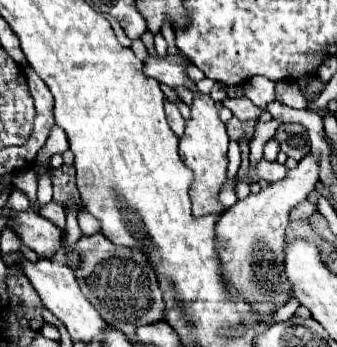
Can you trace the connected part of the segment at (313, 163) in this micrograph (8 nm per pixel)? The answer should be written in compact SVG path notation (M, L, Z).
M309 152L297 168L287 172L287 178L269 184L259 194L249 194L245 200L237 202L223 212L215 224L215 238L219 238L219 262L227 270L227 282L235 290L243 290L251 302L271 304L275 308L289 302L291 284L283 270L283 250L285 250L285 228L289 224L289 210L303 202L315 184L319 182L319 160Z

